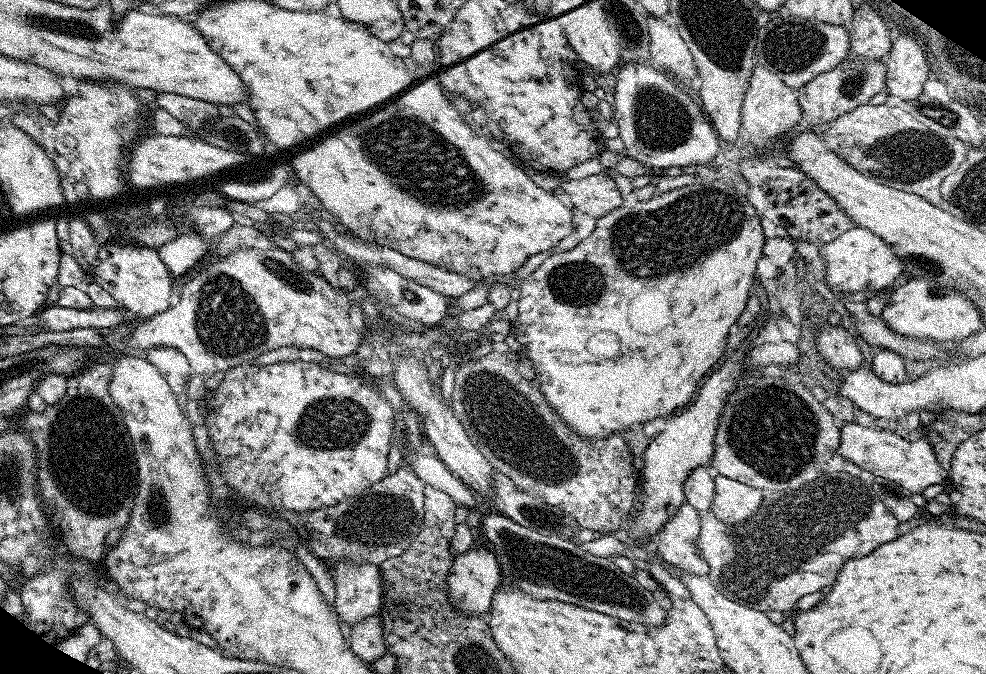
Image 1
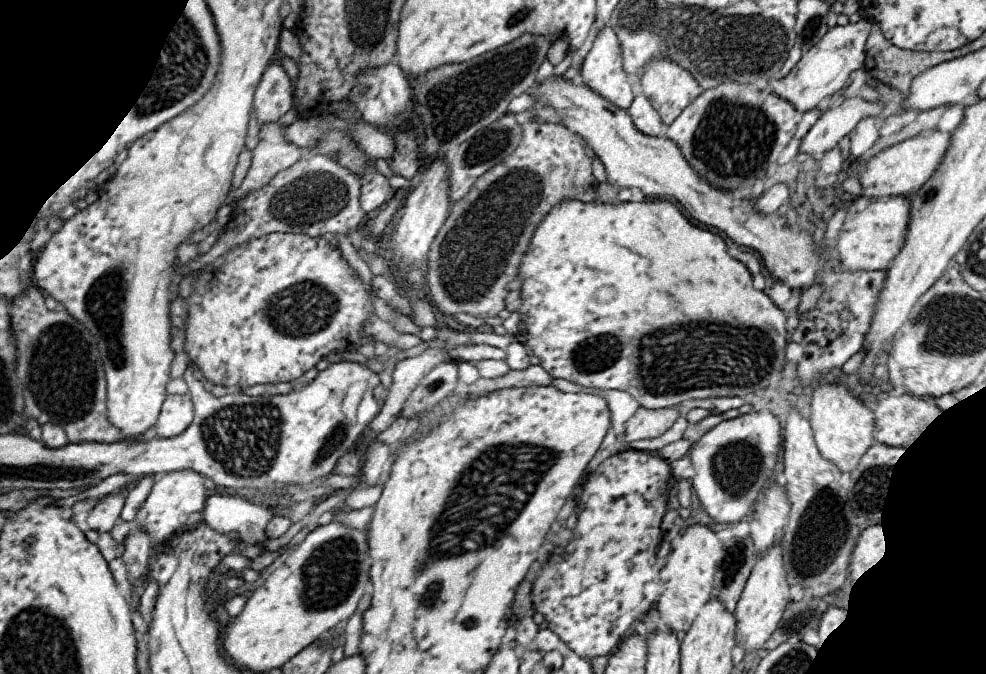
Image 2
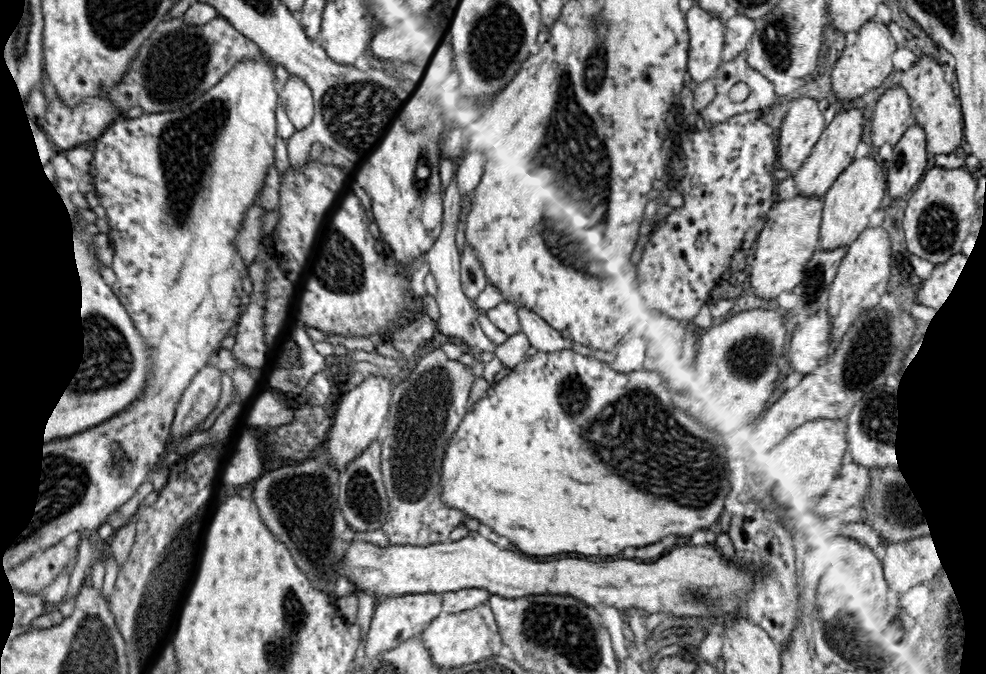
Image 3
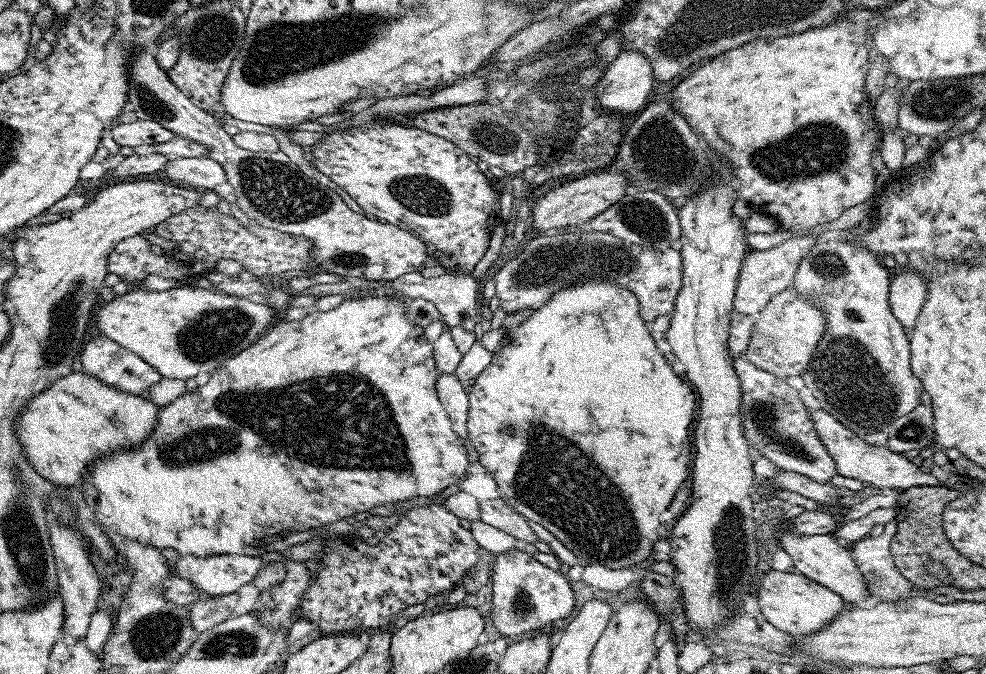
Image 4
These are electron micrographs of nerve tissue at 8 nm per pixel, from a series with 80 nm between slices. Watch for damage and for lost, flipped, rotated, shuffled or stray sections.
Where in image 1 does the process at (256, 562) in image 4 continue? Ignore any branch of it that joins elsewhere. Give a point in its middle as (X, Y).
(363, 0)

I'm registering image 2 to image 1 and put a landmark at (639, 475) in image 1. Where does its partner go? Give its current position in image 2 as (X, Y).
(598, 157)

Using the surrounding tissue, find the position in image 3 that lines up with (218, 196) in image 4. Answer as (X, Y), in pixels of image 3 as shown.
(371, 59)

